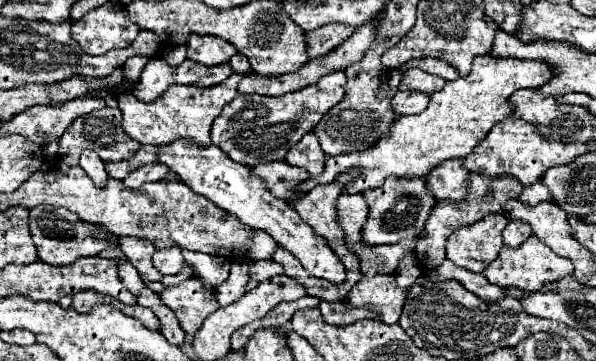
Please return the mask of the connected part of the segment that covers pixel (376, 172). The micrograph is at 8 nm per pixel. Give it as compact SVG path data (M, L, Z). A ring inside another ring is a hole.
M481 55L473 59L469 75L459 77L455 81L447 81L441 91L433 91L429 107L425 111L393 119L393 125L389 125L387 135L381 135L381 139L377 139L377 143L373 143L365 151L327 157L323 173L307 179L305 183L299 183L297 191L309 191L317 183L333 183L337 175L349 169L359 169L359 175L351 179L347 187L343 187L343 193L361 193L367 189L377 189L387 177L425 177L435 165L443 163L445 159L469 155L495 123L507 119L511 115L507 99L513 91L523 87L541 87L549 79L551 69L541 61L493 59L489 55Z

